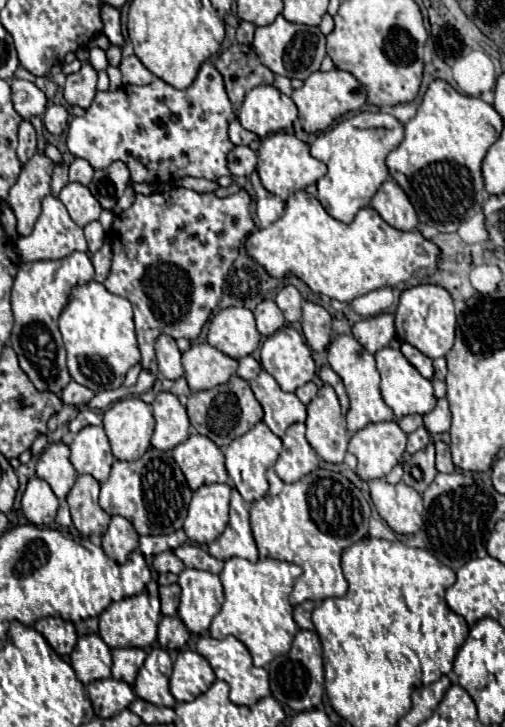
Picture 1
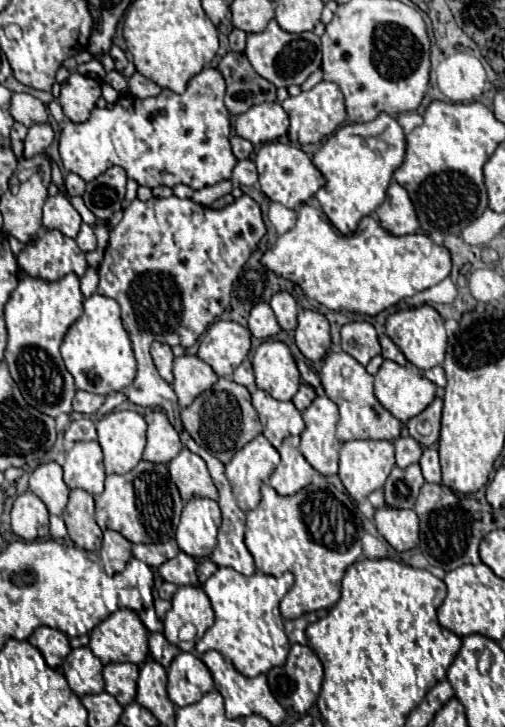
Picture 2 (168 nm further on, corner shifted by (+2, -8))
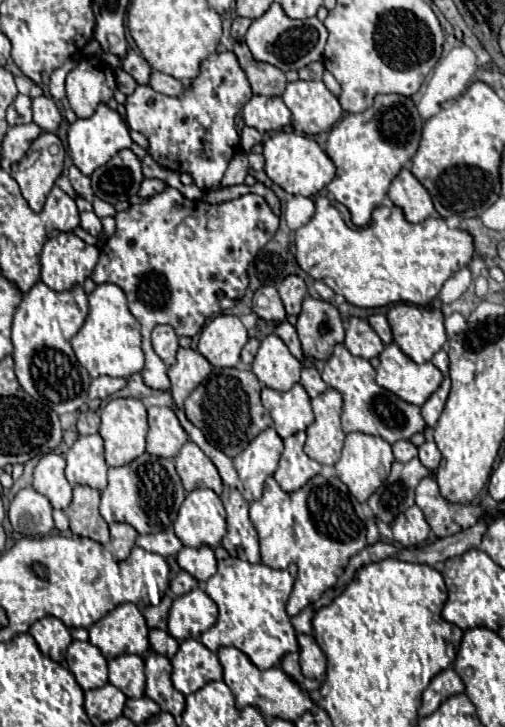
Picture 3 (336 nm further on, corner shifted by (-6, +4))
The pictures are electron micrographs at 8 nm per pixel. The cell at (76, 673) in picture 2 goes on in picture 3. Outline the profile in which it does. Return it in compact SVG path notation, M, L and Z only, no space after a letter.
M73 640L67 648L67 666L83 690L107 684L107 660L89 642Z

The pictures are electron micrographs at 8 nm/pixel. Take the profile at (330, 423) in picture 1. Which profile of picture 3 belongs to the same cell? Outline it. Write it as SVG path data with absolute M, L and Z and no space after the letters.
M329 388L321 396L311 400L315 422L307 428L305 454L319 464L335 464L341 456L345 434L341 430L341 406L343 398L337 390Z

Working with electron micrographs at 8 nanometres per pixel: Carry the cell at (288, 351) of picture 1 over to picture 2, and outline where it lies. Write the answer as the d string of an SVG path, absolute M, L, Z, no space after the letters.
M265 340L253 354L255 384L277 400L291 400L301 386L301 374L291 348L281 340Z

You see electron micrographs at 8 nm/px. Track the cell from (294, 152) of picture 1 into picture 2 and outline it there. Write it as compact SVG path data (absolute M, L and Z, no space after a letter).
M276 140L261 146L259 152L257 152L255 164L257 164L257 172L259 172L259 188L261 188L261 192L269 200L279 202L279 204L283 204L285 208L291 208L291 210L301 206L303 202L307 202L325 184L323 174L313 166L309 156L290 143L284 144Z

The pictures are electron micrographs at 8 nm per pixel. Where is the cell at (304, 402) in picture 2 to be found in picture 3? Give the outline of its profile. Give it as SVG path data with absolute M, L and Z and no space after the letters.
M303 368L301 370L301 382L299 382L305 390L307 390L307 394L311 396L311 398L315 398L315 396L319 396L319 394L323 394L329 386L321 380L321 374L319 374L319 370L317 368Z

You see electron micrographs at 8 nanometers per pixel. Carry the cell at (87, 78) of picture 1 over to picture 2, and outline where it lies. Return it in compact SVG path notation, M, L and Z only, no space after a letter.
M73 72L61 88L59 104L71 122L85 122L101 96L101 84L89 76Z

